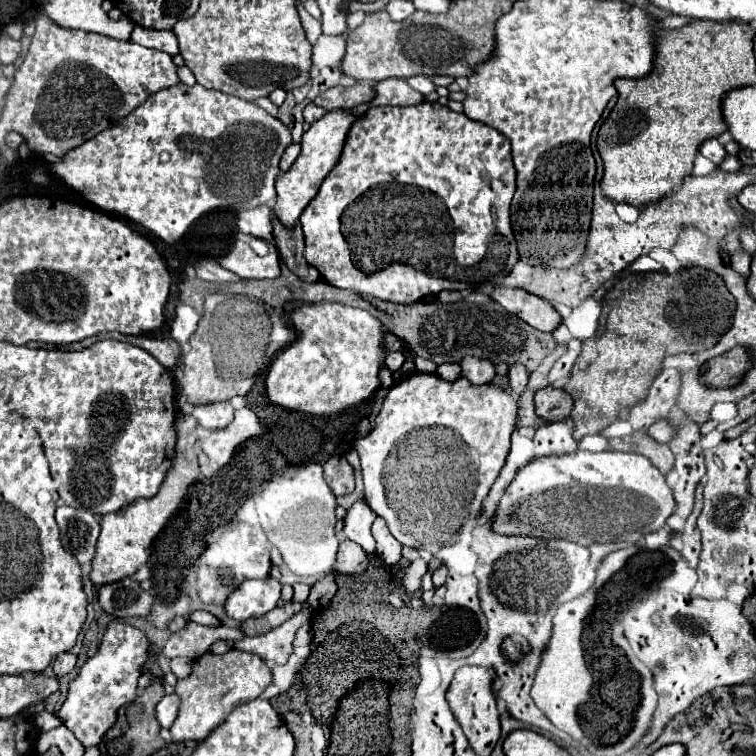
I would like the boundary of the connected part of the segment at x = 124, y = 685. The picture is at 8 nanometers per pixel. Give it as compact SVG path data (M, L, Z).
M111 622L107 624L97 654L87 658L75 680L71 680L67 700L55 714L83 746L97 746L103 734L113 726L117 710L137 698L137 680L143 674L147 646L149 640L143 630L125 622Z

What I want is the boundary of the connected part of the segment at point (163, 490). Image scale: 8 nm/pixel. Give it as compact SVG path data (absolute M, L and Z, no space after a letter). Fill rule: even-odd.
M189 414L177 416L177 446L175 446L175 458L171 464L171 470L167 472L163 486L155 494L155 498L139 498L131 502L131 506L125 506L123 510L117 510L115 514L105 514L101 524L101 534L95 546L95 558L91 562L91 582L95 588L101 588L105 584L123 580L127 576L133 576L139 566L143 566L151 554L151 542L161 532L161 528L167 524L167 520L173 516L173 512L181 506L187 488L199 478L199 464L197 454L193 450L197 442L197 422Z

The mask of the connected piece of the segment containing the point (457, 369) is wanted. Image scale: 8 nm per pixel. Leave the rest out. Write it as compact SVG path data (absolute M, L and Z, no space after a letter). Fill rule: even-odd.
M445 362L445 364L437 366L437 374L445 380L457 380L461 376L461 366L455 362Z

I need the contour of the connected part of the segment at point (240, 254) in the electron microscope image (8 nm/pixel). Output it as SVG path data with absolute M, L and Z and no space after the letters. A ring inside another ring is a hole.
M237 234L233 248L217 260L223 268L237 274L239 278L279 278L279 254L275 244Z

